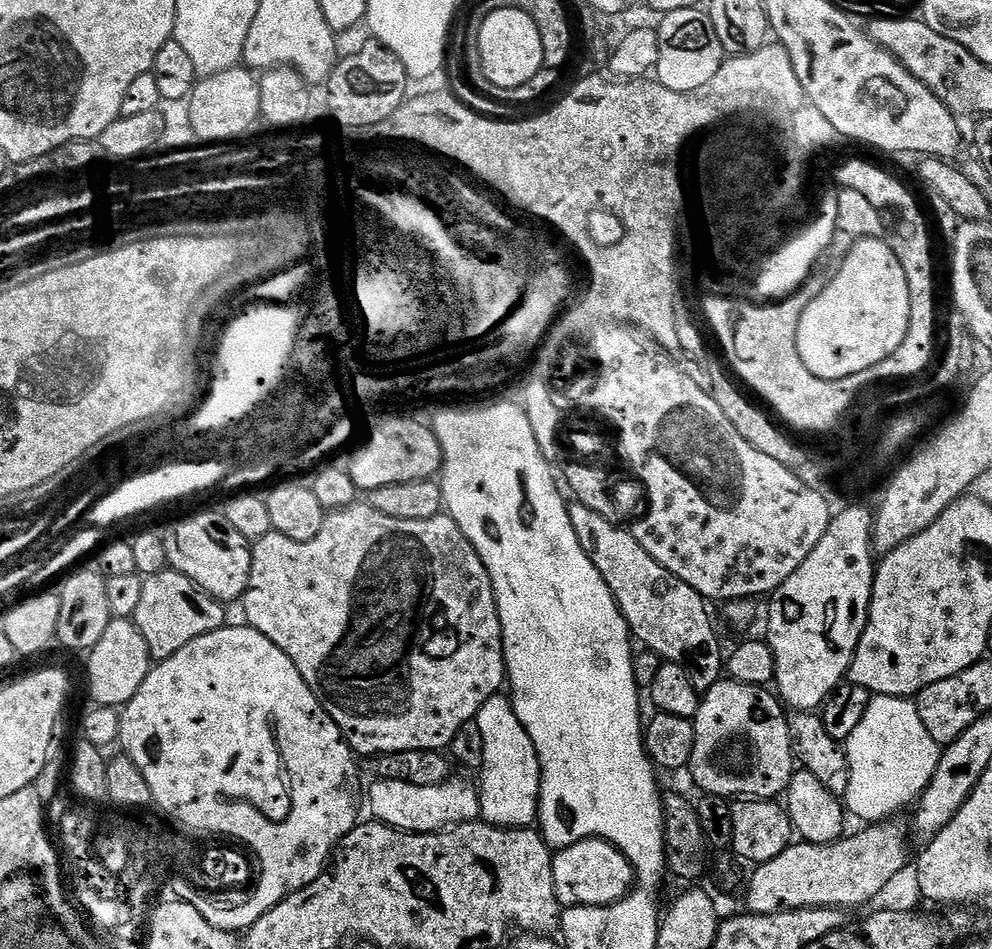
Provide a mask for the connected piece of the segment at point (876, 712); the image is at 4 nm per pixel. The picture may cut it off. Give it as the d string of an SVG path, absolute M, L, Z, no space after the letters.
M877 696L867 705L867 715L876 719L876 724L868 728L868 740L872 749L865 754L862 749L851 749L847 753L849 764L849 785L842 797L843 805L849 813L852 812L864 824L877 825L895 817L899 808L904 808L919 792L927 793L939 766L942 748L930 736L930 731L923 725L922 718L916 712L916 705L911 699L899 696Z

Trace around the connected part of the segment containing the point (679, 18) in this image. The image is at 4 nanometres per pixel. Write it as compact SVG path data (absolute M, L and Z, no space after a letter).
M696 6L676 8L673 12L665 12L659 17L660 63L658 75L670 90L694 92L696 86L714 78L714 74L726 59L725 41L721 39L713 26L711 15L698 8Z

